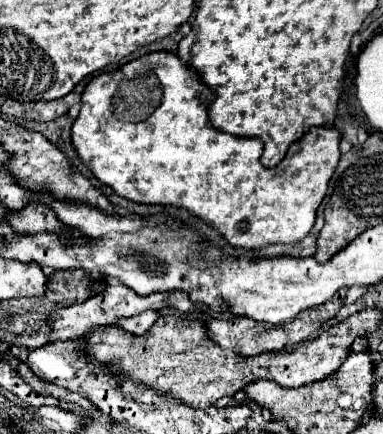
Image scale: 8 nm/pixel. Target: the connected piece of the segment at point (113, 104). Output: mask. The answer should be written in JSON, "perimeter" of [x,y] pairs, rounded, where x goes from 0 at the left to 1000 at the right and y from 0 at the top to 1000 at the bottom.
{"perimeter":[[[397,120],[397,124],[381,124],[371,134],[355,134],[324,152],[313,152],[308,161],[298,166],[266,166],[256,175],[245,175],[219,212],[214,212],[214,249],[209,249],[209,263],[204,272],[193,276],[188,286],[188,336],[198,346],[198,355],[209,359],[214,378],[277,429],[287,429],[308,452],[319,456],[334,456],[345,465],[366,465],[366,470],[418,470],[418,475],[454,475],[454,479],[480,479],[491,484],[501,498],[522,502],[527,512],[548,516],[559,530],[569,530],[595,562],[606,562],[611,571],[684,571],[684,567],[700,567],[700,562],[726,562],[726,558],[752,558],[752,562],[768,562],[768,558],[783,558],[804,535],[809,525],[820,521],[820,502],[825,502],[825,484],[851,447],[851,429],[856,429],[856,415],[867,410],[877,382],[883,382],[883,369],[888,369],[888,309],[883,300],[872,295],[851,295],[851,290],[815,290],[794,313],[768,327],[752,346],[744,364],[734,378],[726,378],[721,387],[689,387],[679,378],[679,355],[684,355],[684,327],[674,318],[627,318],[627,313],[606,313],[595,304],[574,304],[574,300],[559,300],[548,286],[543,286],[543,226],[559,226],[554,212],[543,207],[538,194],[522,189],[522,175],[517,166],[507,166],[496,152],[475,147],[470,134],[449,120]]]}

